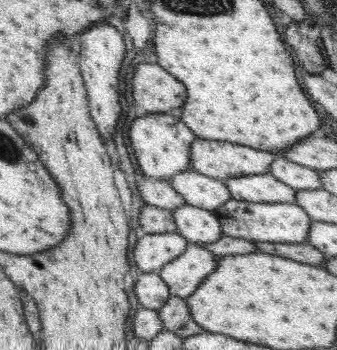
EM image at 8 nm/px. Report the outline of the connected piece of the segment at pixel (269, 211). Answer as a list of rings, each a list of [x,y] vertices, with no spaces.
[[[231,197],[214,211],[225,236],[273,244],[303,244],[309,240],[310,216],[296,203],[254,203]]]

